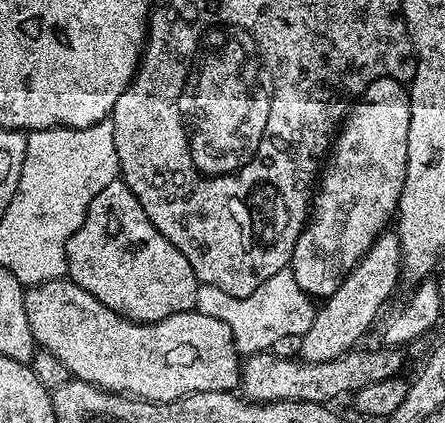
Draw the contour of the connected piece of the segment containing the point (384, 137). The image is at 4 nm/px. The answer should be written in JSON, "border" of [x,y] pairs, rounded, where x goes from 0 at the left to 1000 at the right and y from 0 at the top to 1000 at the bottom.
{"border":[[[858,184],[829,199],[825,222],[831,227],[791,248],[766,291],[766,305],[739,364],[739,381],[724,395],[690,530],[658,586],[652,636],[665,655],[667,671],[708,709],[730,709],[742,695],[757,690],[757,681],[766,681],[775,652],[793,643],[793,634],[816,612],[820,596],[829,596],[829,586],[849,567],[852,556],[872,541],[870,522],[876,515],[881,522],[890,513],[901,454],[910,444],[924,272],[921,220],[910,210],[908,196],[881,184]]]}

